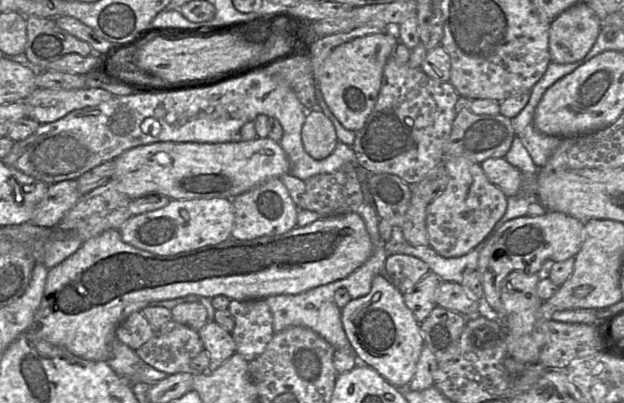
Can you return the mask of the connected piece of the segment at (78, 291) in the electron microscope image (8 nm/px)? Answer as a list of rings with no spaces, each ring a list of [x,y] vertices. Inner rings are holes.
[[[349,212],[337,216],[321,217],[320,219],[310,223],[304,227],[296,226],[292,230],[273,236],[261,236],[251,240],[238,240],[230,236],[226,240],[211,246],[206,246],[193,251],[184,252],[172,256],[159,256],[151,252],[141,250],[124,242],[118,230],[109,229],[93,238],[85,241],[81,247],[69,258],[49,269],[46,286],[42,298],[41,305],[37,310],[33,324],[29,330],[34,337],[39,340],[48,342],[52,345],[62,347],[76,356],[92,361],[107,361],[110,357],[111,343],[116,339],[116,328],[132,313],[142,311],[145,307],[150,306],[163,300],[171,300],[189,295],[203,296],[213,298],[215,296],[225,296],[230,300],[245,301],[265,299],[272,295],[295,295],[311,290],[315,287],[325,285],[336,280],[343,279],[363,265],[371,256],[373,244],[367,232],[365,223],[361,216],[356,212]]]

